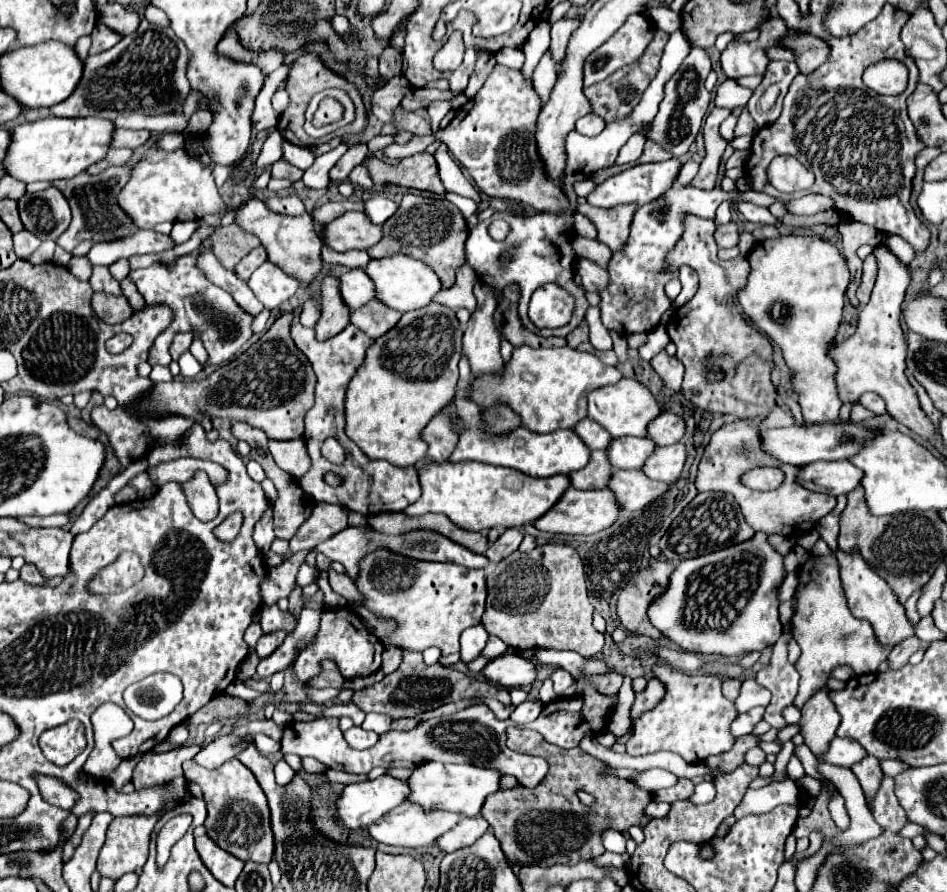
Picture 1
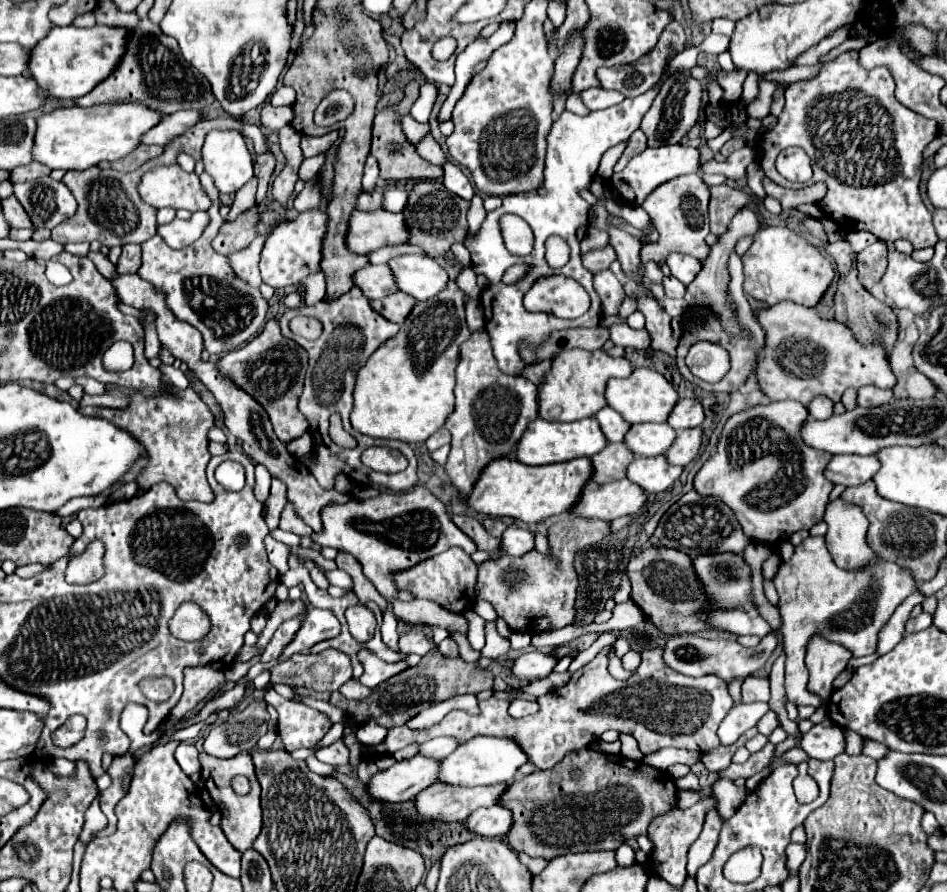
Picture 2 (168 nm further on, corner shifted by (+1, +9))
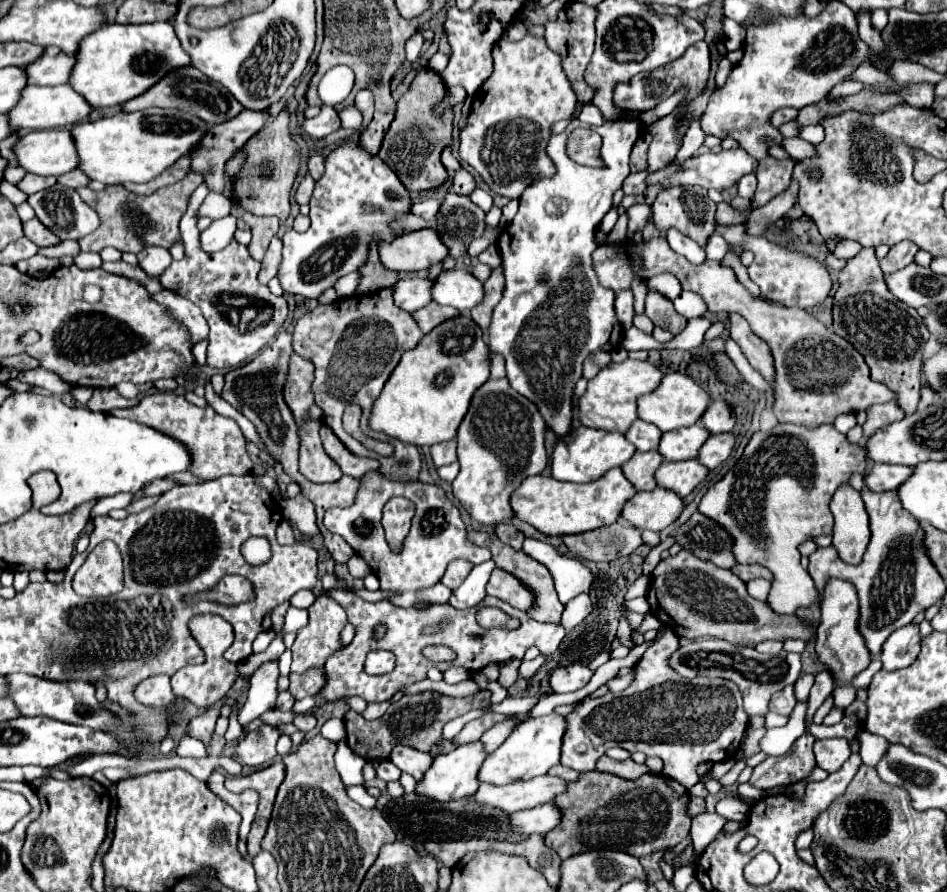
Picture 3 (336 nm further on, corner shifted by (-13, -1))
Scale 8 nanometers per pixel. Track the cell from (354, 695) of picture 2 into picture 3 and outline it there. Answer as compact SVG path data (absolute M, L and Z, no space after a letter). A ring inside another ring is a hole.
M401 692L396 693L388 702L370 702L368 706L366 706L366 710L362 712L362 716L366 718L366 720L376 720L376 718L380 718L384 712L386 712L386 708L390 706L390 702L394 702L394 698Z

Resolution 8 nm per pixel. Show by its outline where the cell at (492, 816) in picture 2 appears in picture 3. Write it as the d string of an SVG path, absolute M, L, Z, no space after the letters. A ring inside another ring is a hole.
M542 804L530 810L522 810L510 816L510 830L514 834L532 836L532 834L546 834L560 822L560 812L552 804Z

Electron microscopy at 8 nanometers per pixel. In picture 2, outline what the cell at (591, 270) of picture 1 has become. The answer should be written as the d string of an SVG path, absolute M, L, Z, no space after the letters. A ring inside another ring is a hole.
M610 270L596 274L594 276L594 288L602 300L604 316L616 316L624 296L626 296L622 290L622 284L616 280L616 276Z

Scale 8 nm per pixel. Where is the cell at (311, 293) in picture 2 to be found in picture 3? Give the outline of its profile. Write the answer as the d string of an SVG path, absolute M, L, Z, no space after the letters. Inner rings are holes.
M356 272L346 274L344 278L340 278L340 280L334 284L334 290L336 290L338 298L348 298L348 296L352 296L354 290L356 290L356 286L358 286L358 278L360 278L360 276L358 276Z

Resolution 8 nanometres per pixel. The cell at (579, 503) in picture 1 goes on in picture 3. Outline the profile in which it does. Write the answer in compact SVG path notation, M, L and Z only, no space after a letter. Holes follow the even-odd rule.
M654 488L650 492L638 492L636 498L630 498L624 504L620 518L634 528L660 532L672 524L682 510L684 502L680 496L664 488Z

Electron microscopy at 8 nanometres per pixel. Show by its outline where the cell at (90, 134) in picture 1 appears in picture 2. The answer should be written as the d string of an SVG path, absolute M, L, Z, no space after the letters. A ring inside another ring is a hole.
M138 102L98 104L90 108L58 108L38 118L38 132L34 140L34 160L50 168L86 170L100 162L114 162L138 148L144 132L162 120L162 112L146 108Z

